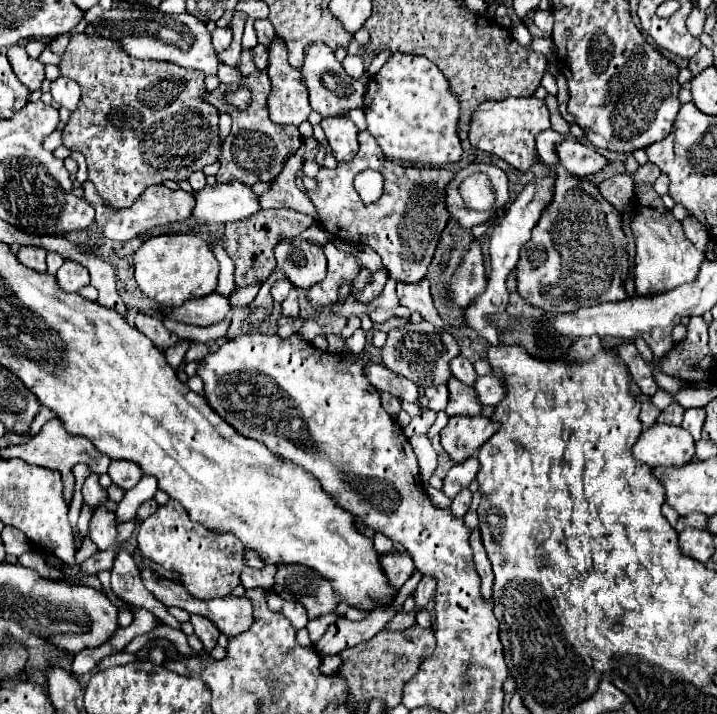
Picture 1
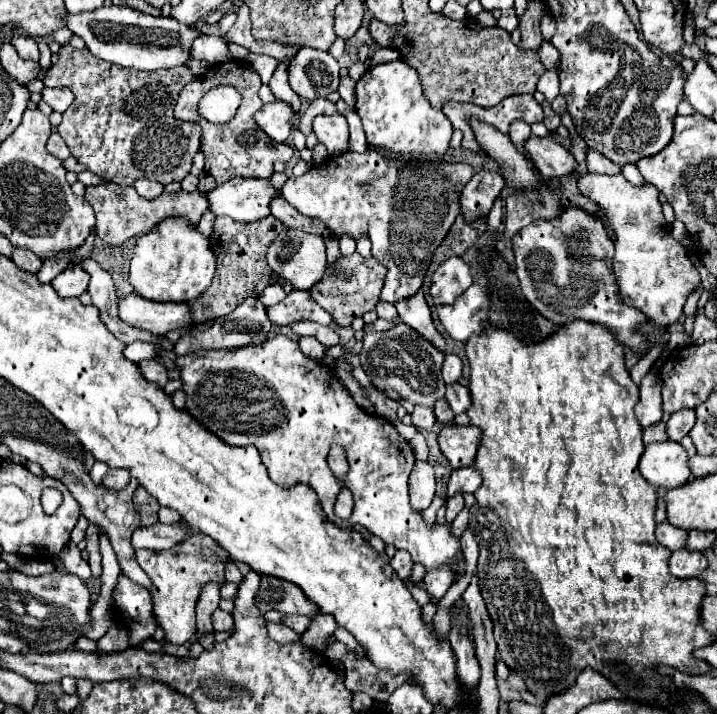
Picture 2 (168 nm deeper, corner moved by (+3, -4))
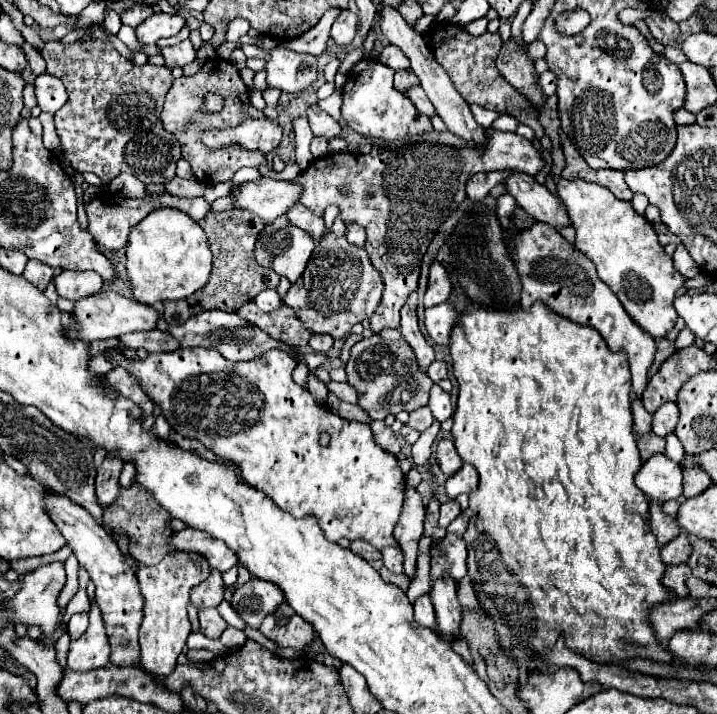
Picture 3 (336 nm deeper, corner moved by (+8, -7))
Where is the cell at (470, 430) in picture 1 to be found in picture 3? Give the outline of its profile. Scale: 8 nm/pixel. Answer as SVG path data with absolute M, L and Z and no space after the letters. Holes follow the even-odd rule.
M440 439L438 445L436 445L436 461L442 469L442 473L446 477L454 475L460 467L462 467L462 459L460 455L456 453L456 447L454 447L454 441L452 439Z

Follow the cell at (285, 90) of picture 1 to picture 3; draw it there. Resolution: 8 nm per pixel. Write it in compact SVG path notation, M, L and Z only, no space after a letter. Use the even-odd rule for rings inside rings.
M248 119L234 129L206 129L202 131L202 143L210 149L222 149L228 145L240 145L248 151L272 153L282 139L282 129L270 119Z

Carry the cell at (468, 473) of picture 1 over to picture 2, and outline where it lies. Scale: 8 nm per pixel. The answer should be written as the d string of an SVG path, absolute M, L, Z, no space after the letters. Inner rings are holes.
M467 466L467 468L453 470L449 484L447 484L447 498L451 498L457 492L475 492L479 484L481 484L481 476L477 474L475 468Z

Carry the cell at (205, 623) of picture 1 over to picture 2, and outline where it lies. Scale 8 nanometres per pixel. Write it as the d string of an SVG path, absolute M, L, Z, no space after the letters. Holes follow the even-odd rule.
M207 584L197 602L197 638L213 632L211 614L219 606L219 584Z

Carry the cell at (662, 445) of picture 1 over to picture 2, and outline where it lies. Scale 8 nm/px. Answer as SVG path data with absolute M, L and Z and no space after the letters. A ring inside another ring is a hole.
M653 442L639 460L641 476L657 488L675 488L689 480L689 456L679 442Z

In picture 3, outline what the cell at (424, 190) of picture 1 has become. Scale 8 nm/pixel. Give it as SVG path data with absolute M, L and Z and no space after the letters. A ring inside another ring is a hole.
M488 129L484 147L450 147L422 141L396 149L372 147L368 155L330 153L316 159L294 181L304 187L300 203L312 213L322 215L328 205L338 205L344 223L360 223L366 229L366 251L384 279L382 301L370 319L372 333L380 335L382 329L400 325L400 309L418 287L420 261L438 227L464 201L466 181L480 171L504 169L536 175L542 167L544 159L528 139ZM342 185L348 187L348 195L340 195Z

